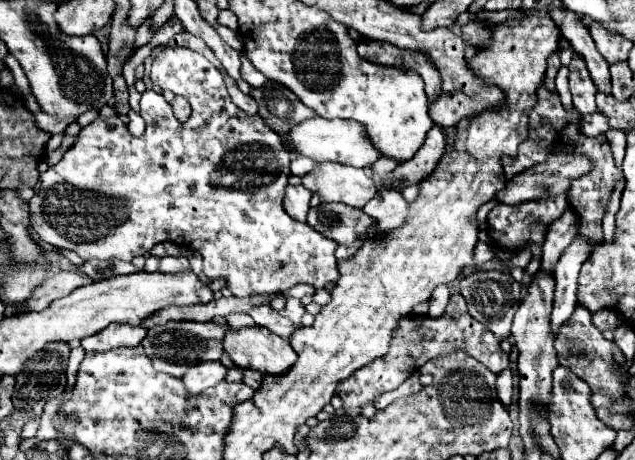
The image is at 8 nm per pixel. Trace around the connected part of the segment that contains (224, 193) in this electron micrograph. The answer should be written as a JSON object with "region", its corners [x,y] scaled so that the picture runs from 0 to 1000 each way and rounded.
{"region":[[[288,102],[250,107],[241,128],[238,176],[301,224],[304,246],[298,263],[279,263],[269,228],[254,202],[228,198],[222,211],[222,254],[228,259],[231,280],[222,298],[206,298],[200,272],[184,250],[150,259],[131,276],[121,311],[87,363],[65,376],[52,411],[55,428],[46,437],[49,493],[65,524],[118,546],[134,567],[209,567],[209,559],[235,550],[241,533],[257,524],[291,533],[320,554],[323,598],[332,607],[357,607],[370,646],[436,637],[468,615],[487,615],[506,628],[515,611],[531,611],[531,524],[509,515],[490,489],[461,480],[443,446],[458,354],[458,337],[446,320],[443,293],[424,280],[408,250],[380,241],[364,220],[345,150],[307,111]]]}

